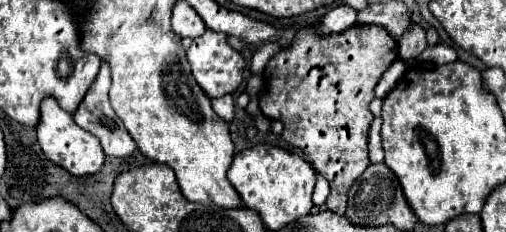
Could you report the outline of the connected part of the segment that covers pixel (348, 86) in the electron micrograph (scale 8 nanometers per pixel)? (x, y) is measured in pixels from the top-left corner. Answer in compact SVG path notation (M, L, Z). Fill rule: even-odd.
M357 24L341 34L319 34L317 26L301 28L301 32L295 34L295 40L275 54L267 66L263 80L267 84L267 92L259 98L261 112L271 120L283 122L283 140L303 150L303 154L309 158L311 166L317 170L317 174L325 176L331 194L327 198L327 208L337 214L345 214L347 206L347 192L353 186L353 182L359 178L359 174L369 166L367 158L367 132L373 122L373 114L369 112L369 102L375 98L375 86L383 72L397 60L399 46L389 36L389 32L383 26L375 24Z

